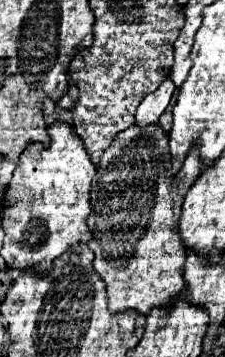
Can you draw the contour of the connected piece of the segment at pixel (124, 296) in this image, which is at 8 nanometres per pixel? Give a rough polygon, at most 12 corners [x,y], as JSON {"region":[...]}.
{"region":[[159,123],[103,151],[89,249],[109,311],[173,303],[197,147]]}

